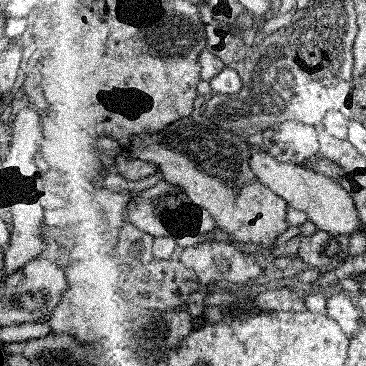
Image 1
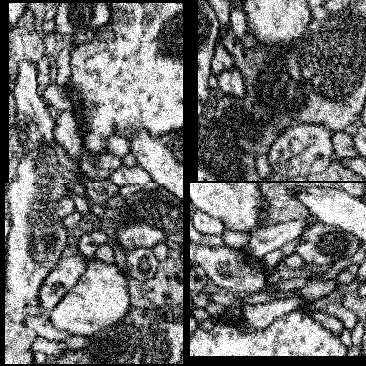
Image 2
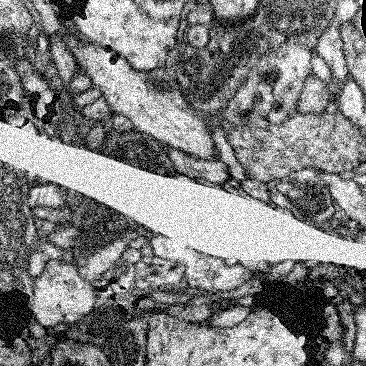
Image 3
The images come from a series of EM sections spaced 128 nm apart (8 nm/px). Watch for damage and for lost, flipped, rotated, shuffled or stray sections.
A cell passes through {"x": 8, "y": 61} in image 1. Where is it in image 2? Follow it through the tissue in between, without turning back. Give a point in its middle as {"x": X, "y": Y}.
{"x": 29, "y": 105}

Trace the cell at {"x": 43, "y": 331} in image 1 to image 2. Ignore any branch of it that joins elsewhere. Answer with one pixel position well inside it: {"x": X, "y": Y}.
{"x": 42, "y": 326}

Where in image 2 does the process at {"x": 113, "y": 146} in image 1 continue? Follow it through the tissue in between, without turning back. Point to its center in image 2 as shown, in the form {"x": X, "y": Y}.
{"x": 118, "y": 145}

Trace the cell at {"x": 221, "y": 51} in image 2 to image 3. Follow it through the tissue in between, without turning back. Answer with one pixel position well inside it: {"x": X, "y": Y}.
{"x": 201, "y": 15}

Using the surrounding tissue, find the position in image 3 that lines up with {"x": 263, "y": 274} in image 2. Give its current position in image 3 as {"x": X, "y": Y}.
{"x": 243, "y": 267}

